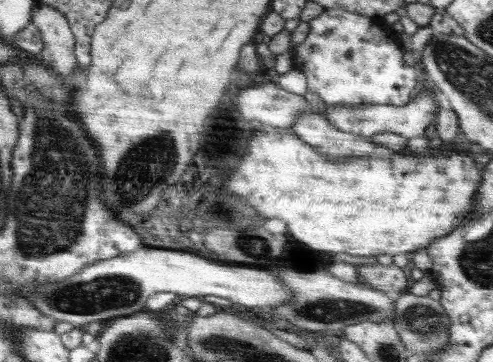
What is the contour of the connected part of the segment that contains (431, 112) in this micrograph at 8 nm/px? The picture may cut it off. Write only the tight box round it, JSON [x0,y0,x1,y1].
[321,92,439,139]

